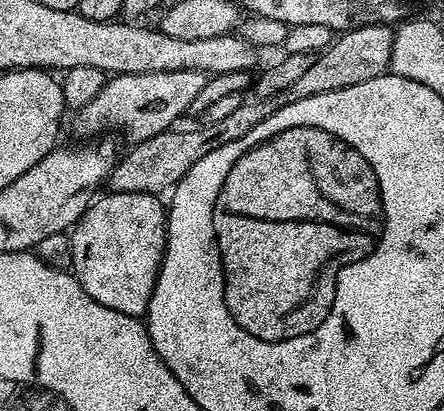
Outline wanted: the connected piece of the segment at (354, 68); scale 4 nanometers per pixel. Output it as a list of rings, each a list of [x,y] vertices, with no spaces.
[[[384,23],[363,25],[359,29],[342,31],[334,38],[331,46],[314,54],[311,65],[307,65],[303,77],[295,81],[287,89],[272,95],[268,101],[243,101],[235,113],[223,117],[223,121],[206,122],[205,127],[197,127],[194,131],[177,131],[170,129],[155,137],[147,137],[132,144],[129,152],[122,154],[109,174],[107,187],[110,192],[147,193],[160,196],[161,191],[168,192],[176,187],[177,182],[195,165],[195,161],[203,161],[207,153],[219,149],[219,145],[227,145],[227,141],[235,141],[246,135],[259,121],[263,121],[273,111],[293,103],[296,99],[315,97],[319,93],[331,93],[335,89],[347,89],[351,85],[363,85],[363,81],[371,81],[375,77],[386,74],[393,44],[394,28]]]

